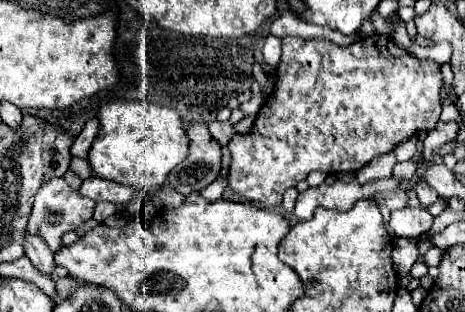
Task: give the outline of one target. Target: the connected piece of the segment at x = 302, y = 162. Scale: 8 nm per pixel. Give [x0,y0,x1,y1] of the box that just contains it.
[228,35,442,207]

